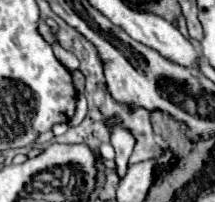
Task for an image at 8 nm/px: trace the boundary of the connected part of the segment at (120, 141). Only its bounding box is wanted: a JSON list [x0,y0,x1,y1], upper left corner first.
[106,116,136,178]

